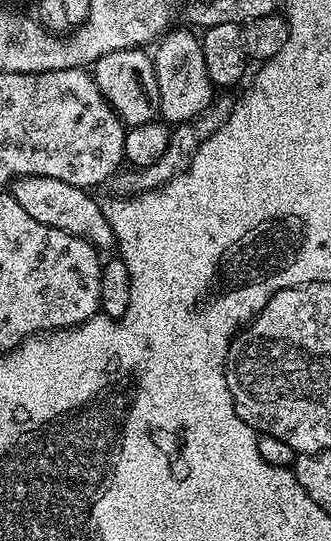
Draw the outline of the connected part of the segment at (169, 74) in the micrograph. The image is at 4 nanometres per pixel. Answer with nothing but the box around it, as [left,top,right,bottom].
[151,30,215,126]

